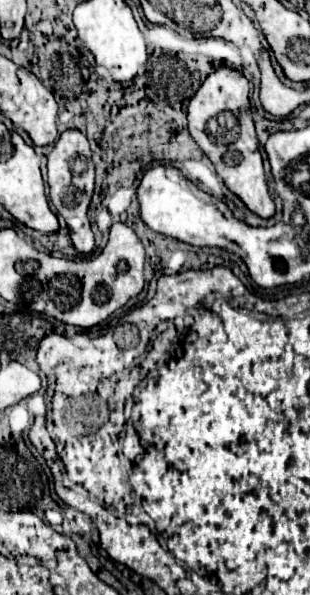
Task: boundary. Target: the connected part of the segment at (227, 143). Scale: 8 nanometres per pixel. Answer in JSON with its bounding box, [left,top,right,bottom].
[188,67,276,219]

